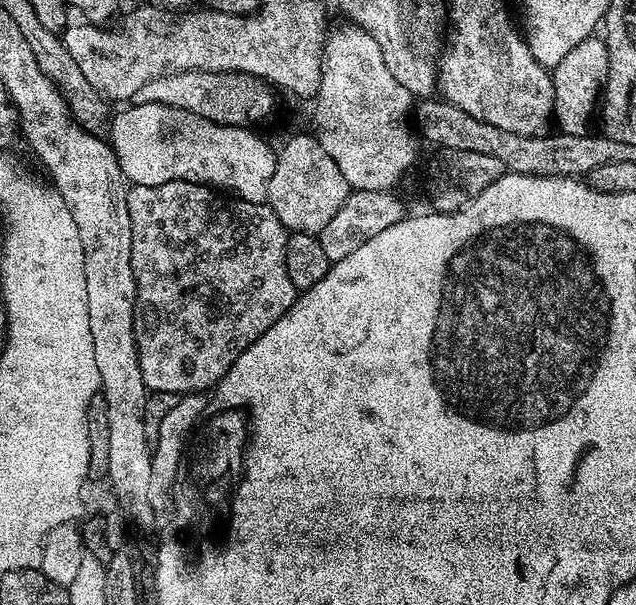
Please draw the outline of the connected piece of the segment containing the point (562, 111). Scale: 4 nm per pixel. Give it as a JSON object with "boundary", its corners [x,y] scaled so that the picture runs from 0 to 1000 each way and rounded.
{"boundary":[[[940,58],[923,60],[882,102],[876,102],[873,112],[865,114],[869,136],[869,169],[873,170],[871,203],[877,217],[888,221],[925,221],[929,197],[937,197],[939,180],[945,172],[945,154],[954,136],[958,116],[958,88],[954,88],[954,68]]]}

